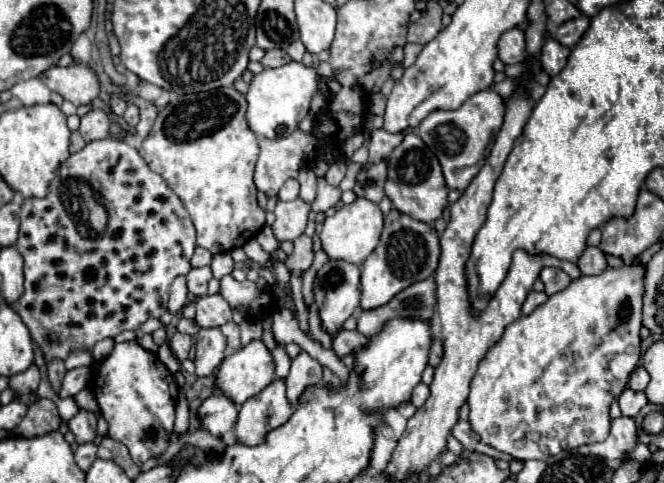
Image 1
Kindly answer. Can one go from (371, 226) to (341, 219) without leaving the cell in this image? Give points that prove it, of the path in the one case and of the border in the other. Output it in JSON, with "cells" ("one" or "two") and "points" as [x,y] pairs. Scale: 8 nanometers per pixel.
{"cells":"one","points":[[344,227]]}

